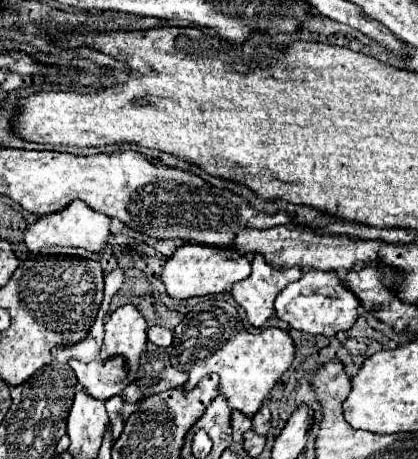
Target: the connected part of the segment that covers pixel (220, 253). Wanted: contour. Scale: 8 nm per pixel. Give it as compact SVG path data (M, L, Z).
M181 245L167 259L161 281L167 287L167 293L175 299L189 299L195 295L211 295L229 291L235 281L247 279L251 275L249 257L237 253L231 247L211 247L211 245Z

